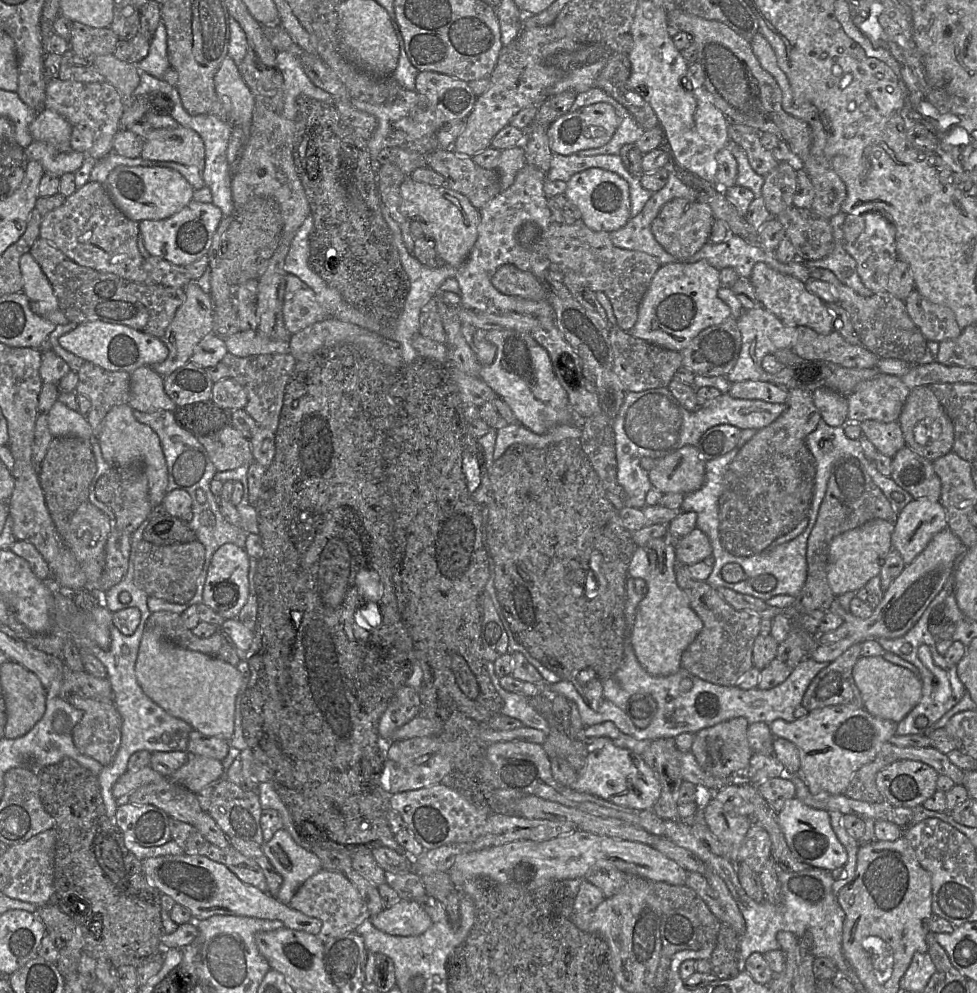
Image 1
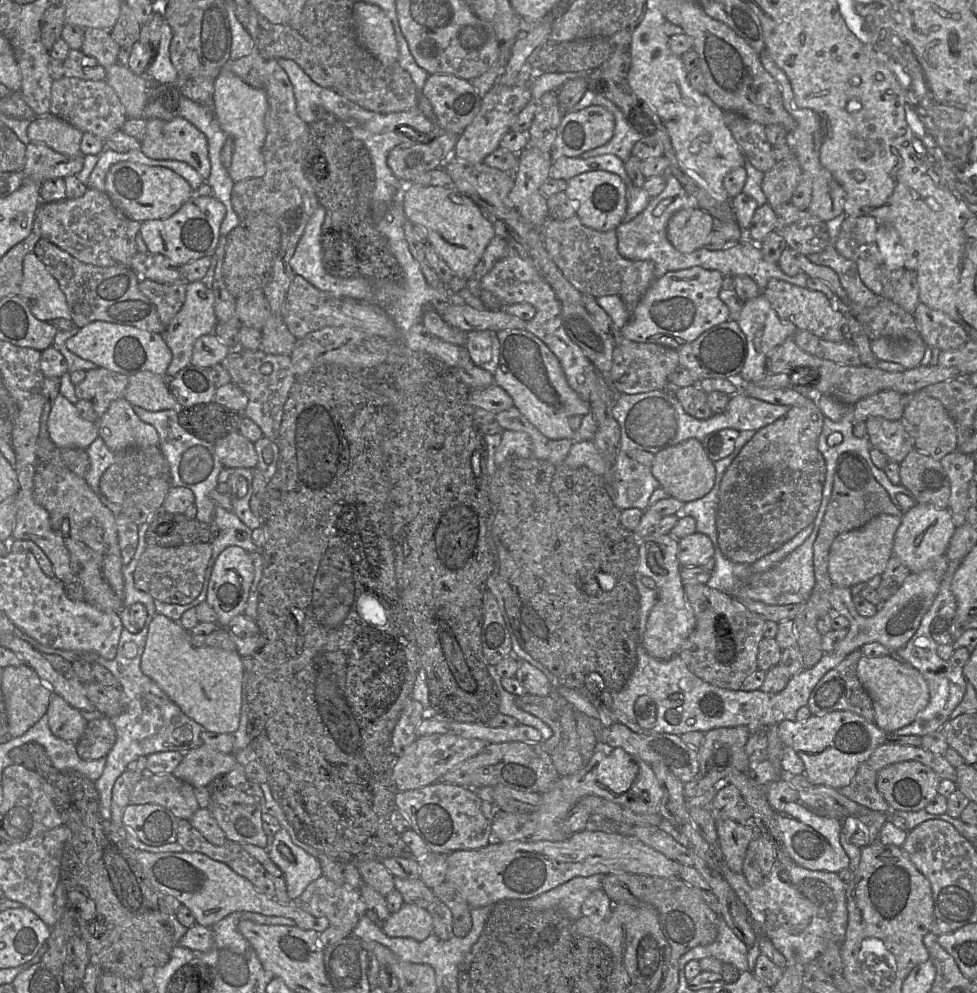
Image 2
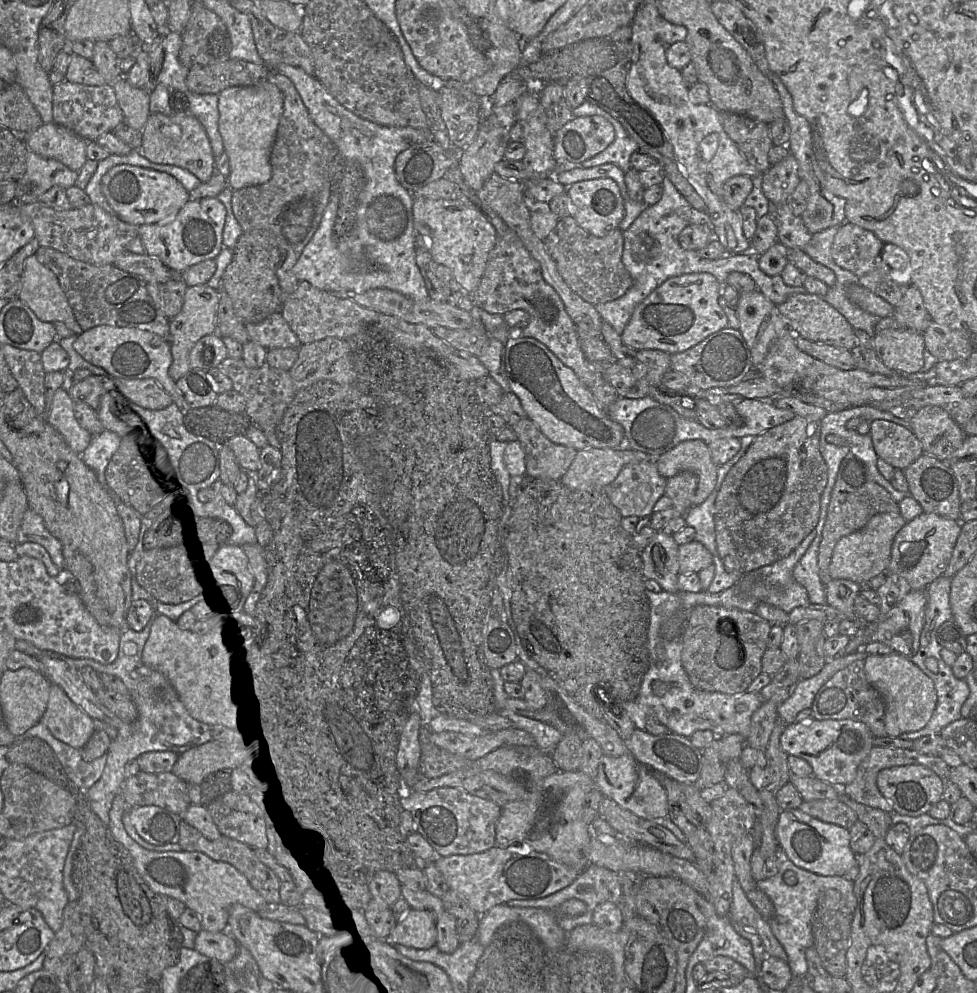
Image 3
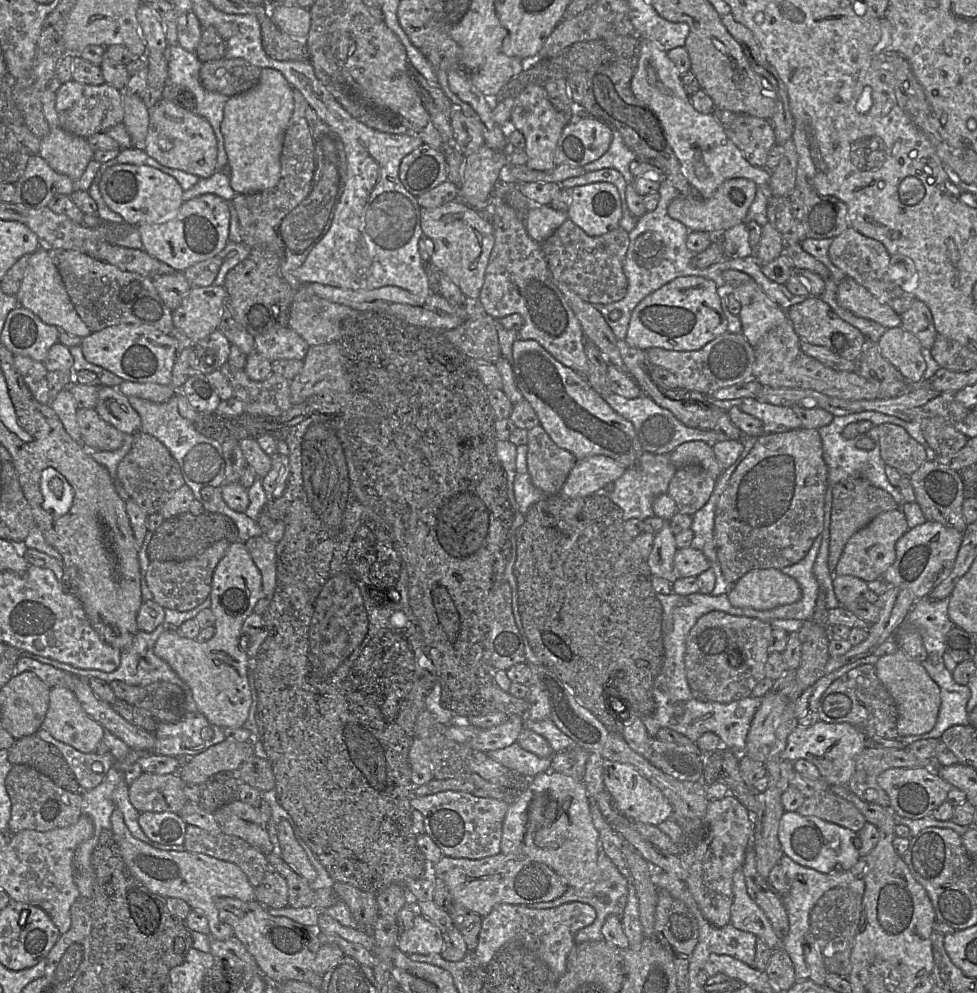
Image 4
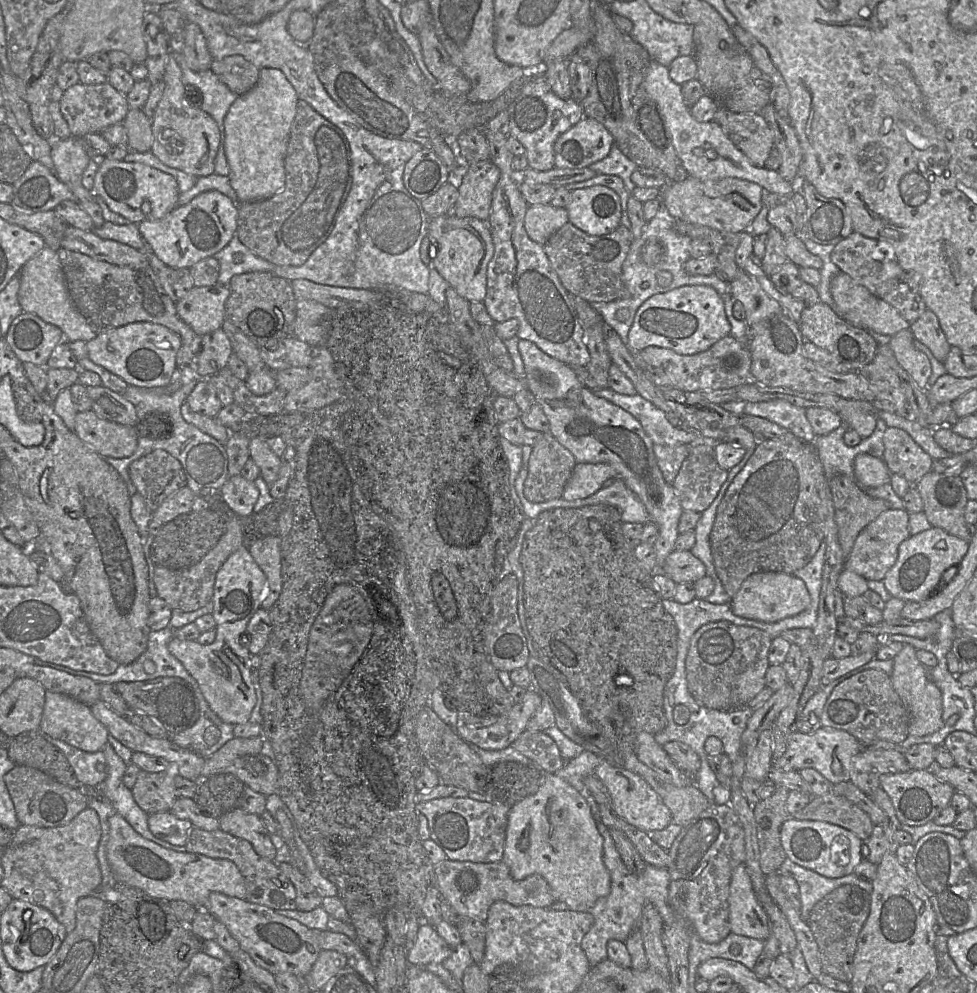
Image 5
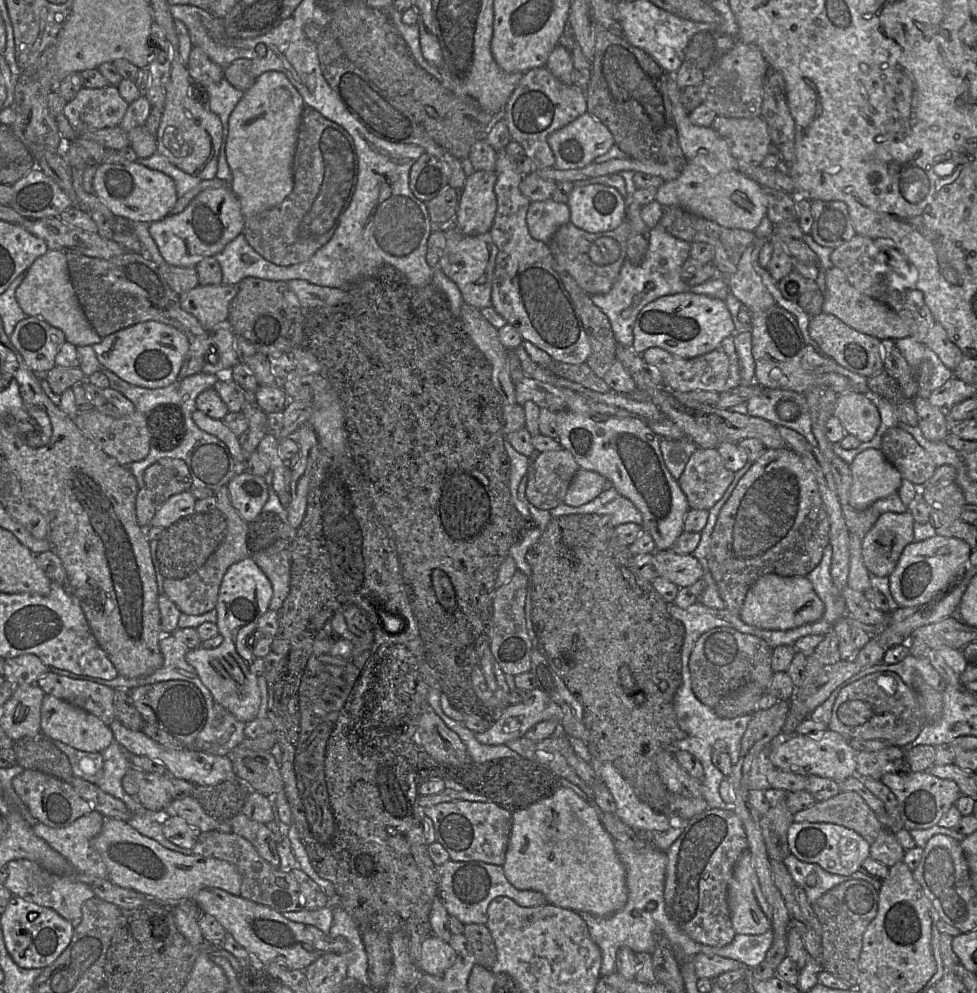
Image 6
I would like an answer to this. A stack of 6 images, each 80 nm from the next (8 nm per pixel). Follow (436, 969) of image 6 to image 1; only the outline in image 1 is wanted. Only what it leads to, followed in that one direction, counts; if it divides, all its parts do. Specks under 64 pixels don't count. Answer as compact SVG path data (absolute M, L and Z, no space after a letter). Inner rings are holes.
M406 899L384 908L370 921L378 930L393 936L419 936L433 923L418 902Z

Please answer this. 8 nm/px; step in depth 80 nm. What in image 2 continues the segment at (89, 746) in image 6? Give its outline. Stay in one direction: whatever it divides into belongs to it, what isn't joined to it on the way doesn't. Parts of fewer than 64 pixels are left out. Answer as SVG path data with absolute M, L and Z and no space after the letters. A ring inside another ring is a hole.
M56 694L51 696L47 716L51 732L66 742L77 743L88 724L88 720L80 710Z

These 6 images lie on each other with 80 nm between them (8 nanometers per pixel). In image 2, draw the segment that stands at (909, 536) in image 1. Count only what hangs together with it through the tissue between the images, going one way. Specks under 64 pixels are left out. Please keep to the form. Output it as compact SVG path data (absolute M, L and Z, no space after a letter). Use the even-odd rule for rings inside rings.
M917 503L903 513L901 524L894 536L892 554L899 558L911 573L919 573L929 567L935 558L946 554L956 528L948 509Z

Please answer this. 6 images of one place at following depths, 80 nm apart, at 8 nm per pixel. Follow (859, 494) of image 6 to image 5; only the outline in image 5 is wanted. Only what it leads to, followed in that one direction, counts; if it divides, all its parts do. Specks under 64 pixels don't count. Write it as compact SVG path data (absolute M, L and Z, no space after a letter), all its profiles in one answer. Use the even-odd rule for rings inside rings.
M867 453L855 457L854 474L863 488L876 488L891 481L891 472L884 460Z

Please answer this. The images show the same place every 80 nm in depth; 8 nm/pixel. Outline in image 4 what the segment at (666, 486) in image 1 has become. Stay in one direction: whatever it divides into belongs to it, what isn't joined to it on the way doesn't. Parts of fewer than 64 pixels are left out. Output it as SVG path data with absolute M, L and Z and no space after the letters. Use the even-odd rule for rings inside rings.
M688 441L680 444L670 453L670 459L676 468L697 464L705 468L711 475L718 478L722 473L712 445L704 441Z

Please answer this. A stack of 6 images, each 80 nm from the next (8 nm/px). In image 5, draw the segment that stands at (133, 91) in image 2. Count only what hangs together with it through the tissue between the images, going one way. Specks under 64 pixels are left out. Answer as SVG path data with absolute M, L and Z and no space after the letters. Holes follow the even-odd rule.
M129 109L124 121L128 134L128 147L135 152L151 151L153 144L152 120L143 109Z

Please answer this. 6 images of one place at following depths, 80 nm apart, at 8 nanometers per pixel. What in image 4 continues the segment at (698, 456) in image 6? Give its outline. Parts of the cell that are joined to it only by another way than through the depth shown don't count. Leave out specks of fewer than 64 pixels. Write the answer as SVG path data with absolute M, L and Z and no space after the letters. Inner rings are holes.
M690 464L678 468L668 487L679 512L693 515L702 508L716 485L717 478L705 468Z

